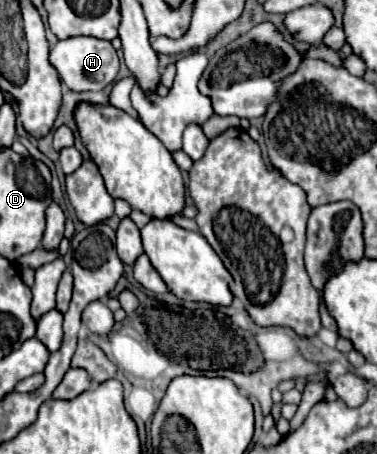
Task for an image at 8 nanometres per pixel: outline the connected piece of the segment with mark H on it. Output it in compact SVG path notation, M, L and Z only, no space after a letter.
M70 37L58 41L50 51L50 63L58 71L60 79L74 91L100 91L112 83L118 75L118 53L110 41L100 41L94 37Z

